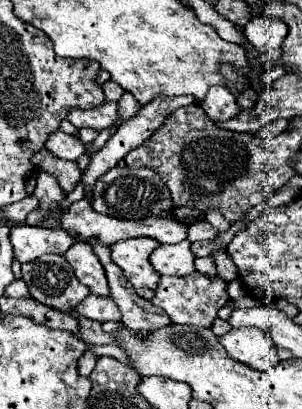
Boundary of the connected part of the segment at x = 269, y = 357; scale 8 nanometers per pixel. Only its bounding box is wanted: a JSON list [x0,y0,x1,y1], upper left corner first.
[220,327,280,371]

